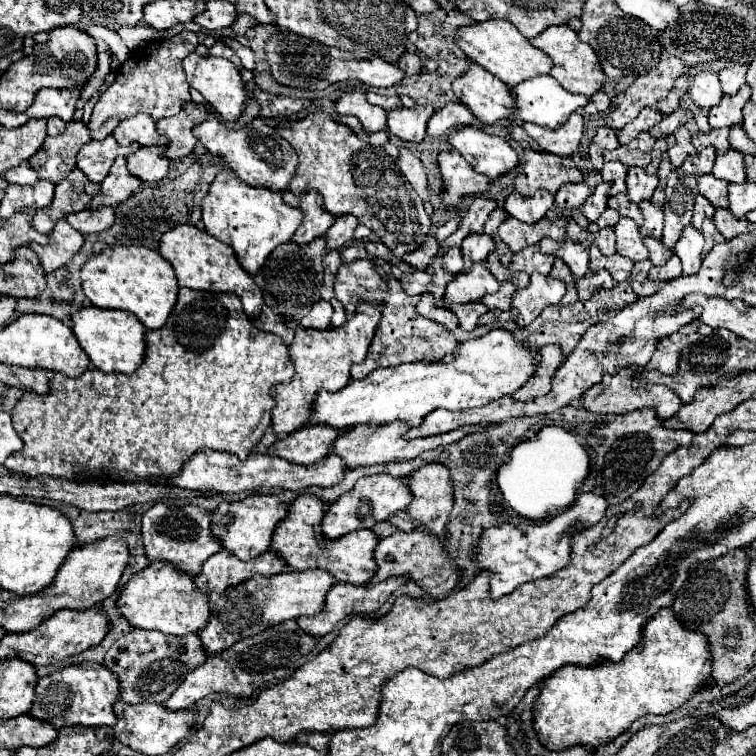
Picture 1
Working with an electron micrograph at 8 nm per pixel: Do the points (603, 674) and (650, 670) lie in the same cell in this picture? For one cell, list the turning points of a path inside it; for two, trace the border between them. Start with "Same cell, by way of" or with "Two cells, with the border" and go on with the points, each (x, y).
Same cell, by way of (626, 670)

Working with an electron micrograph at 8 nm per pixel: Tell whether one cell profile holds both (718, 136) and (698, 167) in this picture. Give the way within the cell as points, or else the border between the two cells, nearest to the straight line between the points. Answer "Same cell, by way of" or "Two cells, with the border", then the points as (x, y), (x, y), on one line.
Two cells, with the border (697, 153), (701, 153), (706, 147), (713, 147), (715, 149), (715, 154), (717, 156)

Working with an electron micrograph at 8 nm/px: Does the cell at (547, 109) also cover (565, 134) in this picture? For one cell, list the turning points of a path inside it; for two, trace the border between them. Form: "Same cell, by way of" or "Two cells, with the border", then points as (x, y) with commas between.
Two cells, with the border (521, 126), (524, 123), (533, 123), (534, 125), (545, 127), (546, 129), (554, 130), (560, 127), (560, 125), (563, 125), (572, 113), (580, 111)

